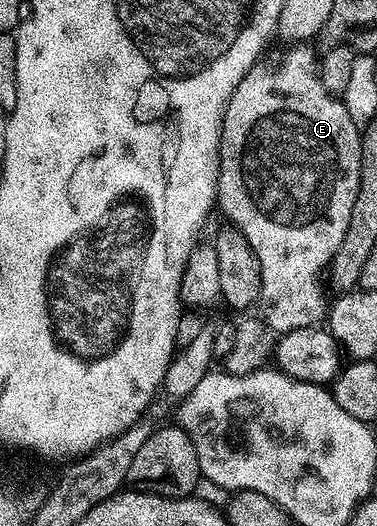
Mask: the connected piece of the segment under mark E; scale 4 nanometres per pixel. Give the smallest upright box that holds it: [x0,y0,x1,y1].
[217,44,361,335]

